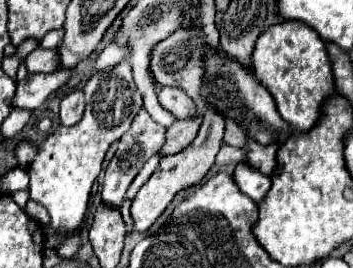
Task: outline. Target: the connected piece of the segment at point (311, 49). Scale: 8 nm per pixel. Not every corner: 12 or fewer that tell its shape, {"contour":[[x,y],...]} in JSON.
{"contour":[[283,21],[261,33],[253,75],[295,133],[335,91],[321,37]]}

